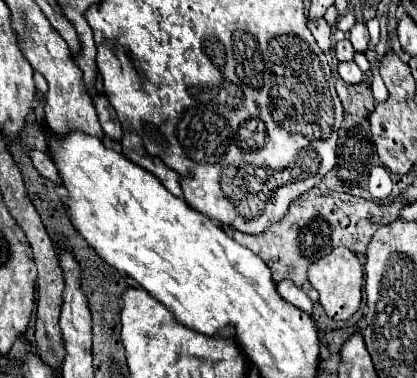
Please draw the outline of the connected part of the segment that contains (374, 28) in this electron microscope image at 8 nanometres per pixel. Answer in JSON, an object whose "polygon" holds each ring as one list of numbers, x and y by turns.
{"polygon":[[375,17,369,20,366,23,366,26,370,36,370,43,368,45,368,49,371,49,374,48,380,40,380,25,379,25,378,18]]}

